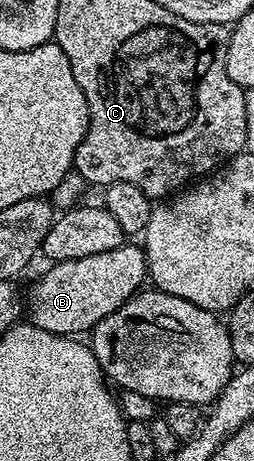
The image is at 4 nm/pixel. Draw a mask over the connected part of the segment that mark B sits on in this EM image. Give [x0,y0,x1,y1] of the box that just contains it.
[26,245,148,337]

